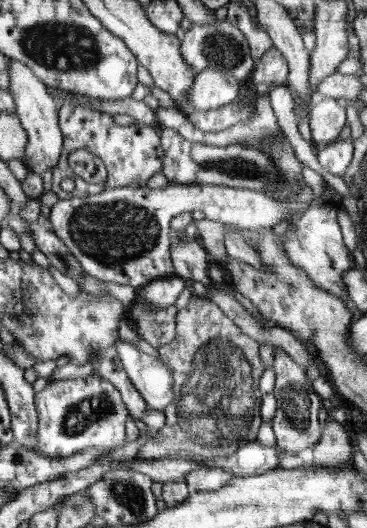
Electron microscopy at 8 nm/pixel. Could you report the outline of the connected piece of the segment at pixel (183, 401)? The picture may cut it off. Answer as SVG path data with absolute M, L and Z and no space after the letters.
M196 295L190 298L186 307L178 311L176 316L178 331L174 341L163 345L159 350L159 359L172 372L176 397L164 411L166 424L157 430L157 434L139 448L138 459L164 459L182 457L182 449L199 455L208 462L212 458L226 457L234 454L243 445L256 439L258 425L261 424L261 391L260 379L264 373L258 343L246 337L242 330L213 302Z

